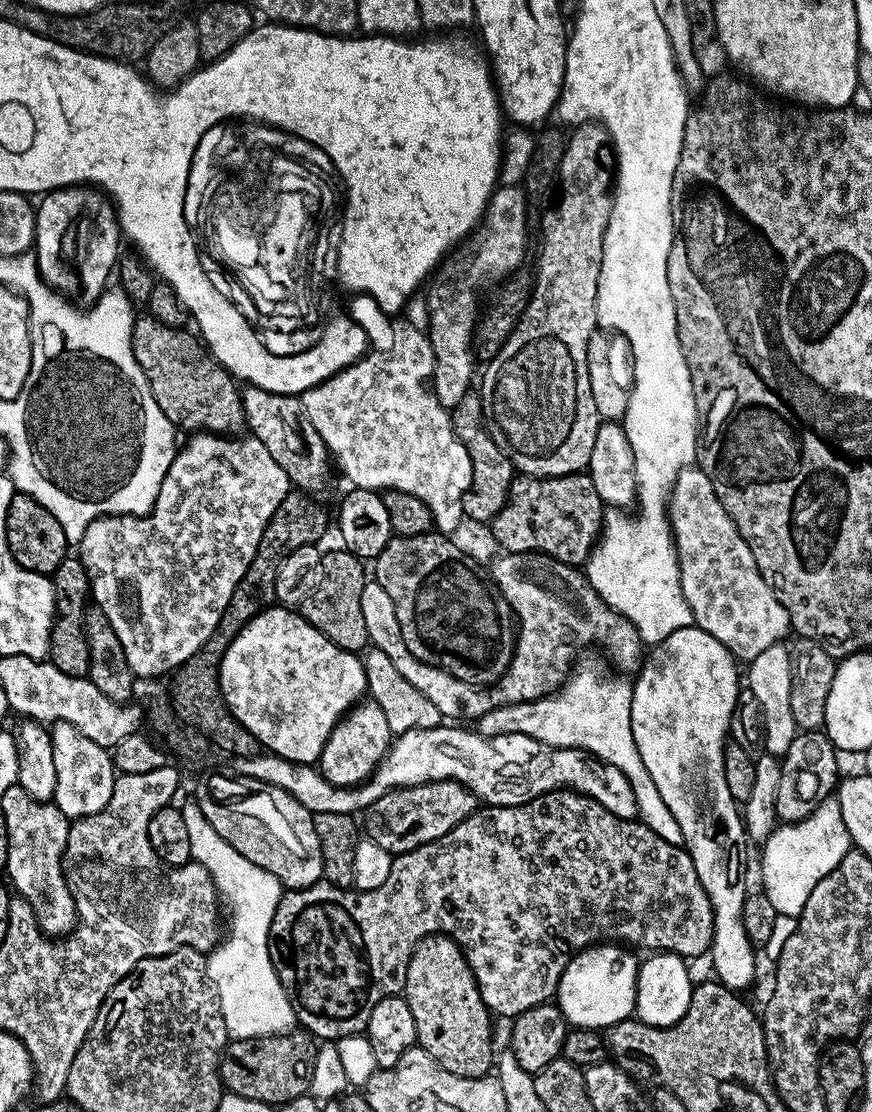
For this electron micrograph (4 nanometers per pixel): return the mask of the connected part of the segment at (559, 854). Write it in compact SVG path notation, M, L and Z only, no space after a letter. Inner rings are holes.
M557 790L548 792L538 800L532 800L528 804L519 804L518 806L510 806L509 808L494 808L491 806L481 807L479 810L470 813L465 820L458 826L454 826L454 830L450 830L442 838L438 838L434 842L426 842L422 846L418 846L409 852L399 853L393 859L390 866L390 874L386 877L386 882L382 882L382 886L378 886L378 890L370 890L369 892L358 892L352 888L339 888L327 882L319 884L311 884L309 888L294 888L285 891L280 897L278 906L274 910L274 918L270 922L270 934L268 935L268 949L270 950L270 962L274 966L274 970L278 974L278 978L282 982L282 986L288 995L288 1001L292 1007L292 1015L298 1021L299 1027L303 1031L311 1034L313 1037L319 1038L324 1042L335 1042L343 1038L343 1036L358 1036L367 1029L368 1019L374 1006L378 1005L382 999L393 994L403 993L404 983L406 982L406 966L410 962L410 958L414 954L414 950L419 946L420 941L428 936L437 934L447 934L452 940L464 951L466 962L470 966L470 970L476 979L478 990L482 994L482 1002L488 1007L489 1013L495 1014L497 1017L508 1016L507 1018L515 1018L526 1010L530 1010L539 1004L549 1003L555 997L556 987L562 978L562 970L566 970L566 966L576 953L581 952L583 948L591 948L593 944L601 942L617 942L621 940L624 944L633 944L636 948L648 948L647 950L659 950L661 952L672 952L683 958L691 958L690 956L700 956L709 951L712 946L712 931L714 930L714 914L710 906L710 898L706 894L706 890L702 890L702 882L698 882L698 870L694 870L694 862L690 858L690 854L684 847L679 844L671 844L663 840L658 834L654 834L654 830L650 830L647 824L639 819L623 820L614 814L610 814L610 810L606 810L606 806L599 804L597 800L590 800L587 796L580 795L575 790Z

